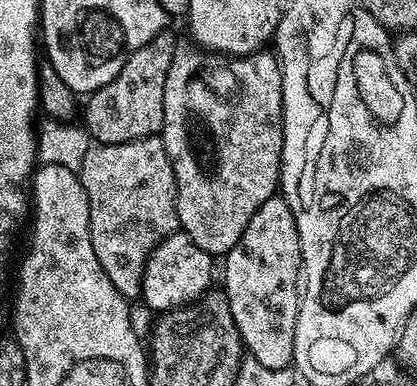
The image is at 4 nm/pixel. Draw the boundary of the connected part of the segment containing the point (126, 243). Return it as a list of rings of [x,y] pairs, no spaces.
[[[156,135],[116,145],[92,144],[85,151],[78,175],[89,199],[89,223],[97,263],[101,263],[105,275],[109,275],[109,283],[113,283],[113,287],[117,287],[123,297],[138,298],[143,291],[143,272],[149,255],[169,235],[180,232],[175,202],[175,176],[163,138]]]

